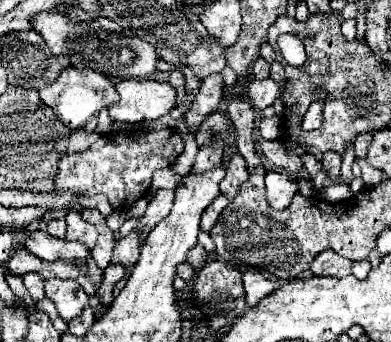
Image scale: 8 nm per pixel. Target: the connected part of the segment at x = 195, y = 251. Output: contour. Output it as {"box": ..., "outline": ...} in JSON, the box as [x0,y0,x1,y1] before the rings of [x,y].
{"box":[186,245,208,271],"outline":[[[196,245],[196,247],[192,247],[188,251],[188,259],[186,261],[198,271],[198,269],[202,269],[204,263],[208,263],[208,253],[206,253],[206,249],[202,245]]]}

